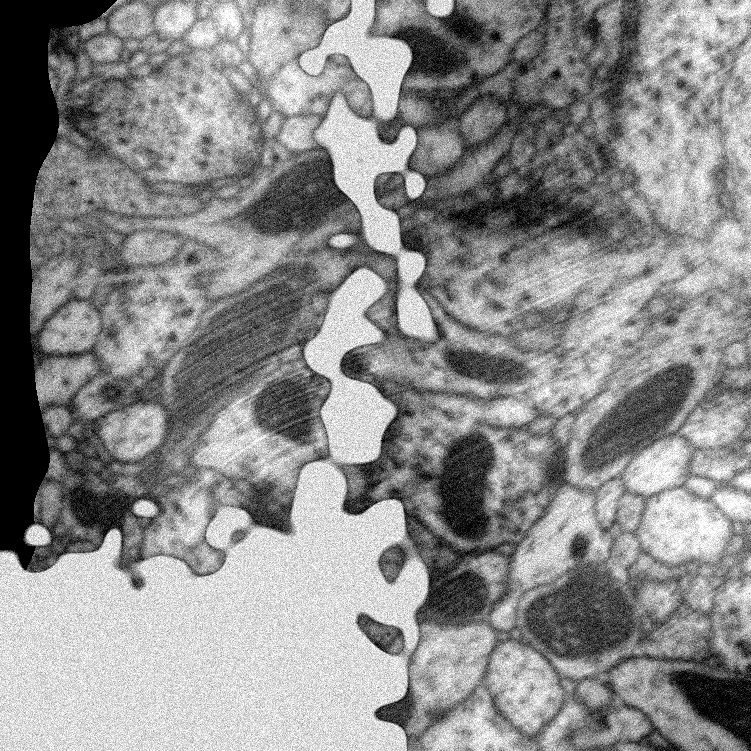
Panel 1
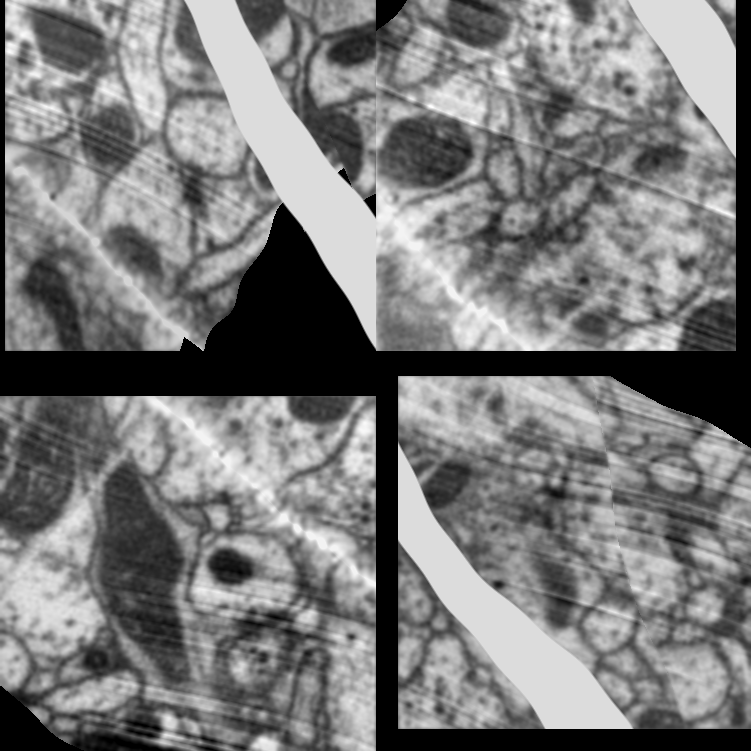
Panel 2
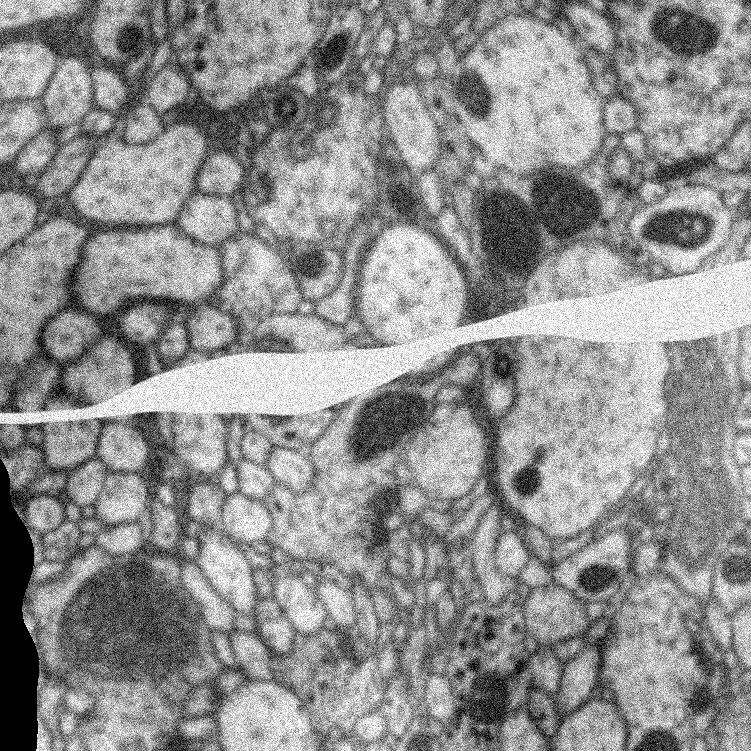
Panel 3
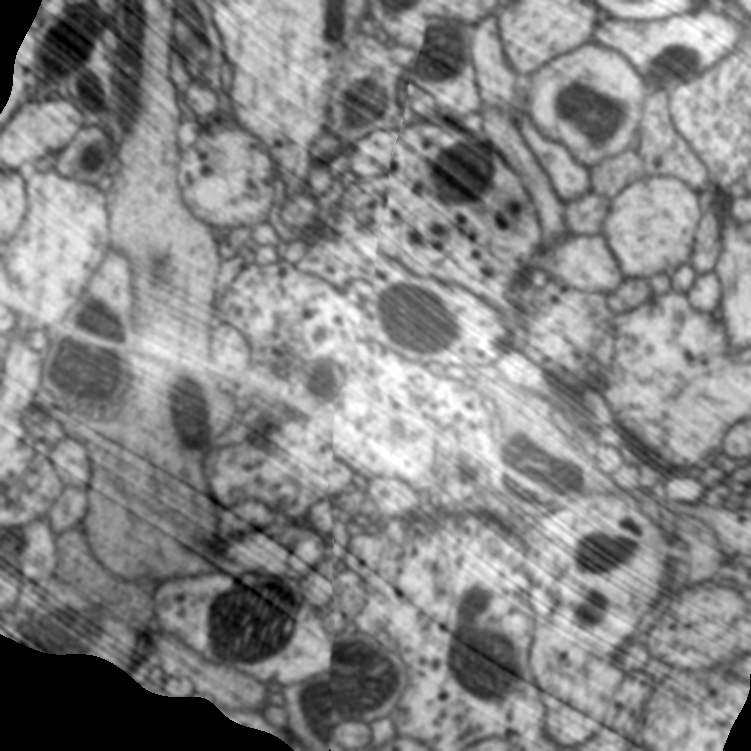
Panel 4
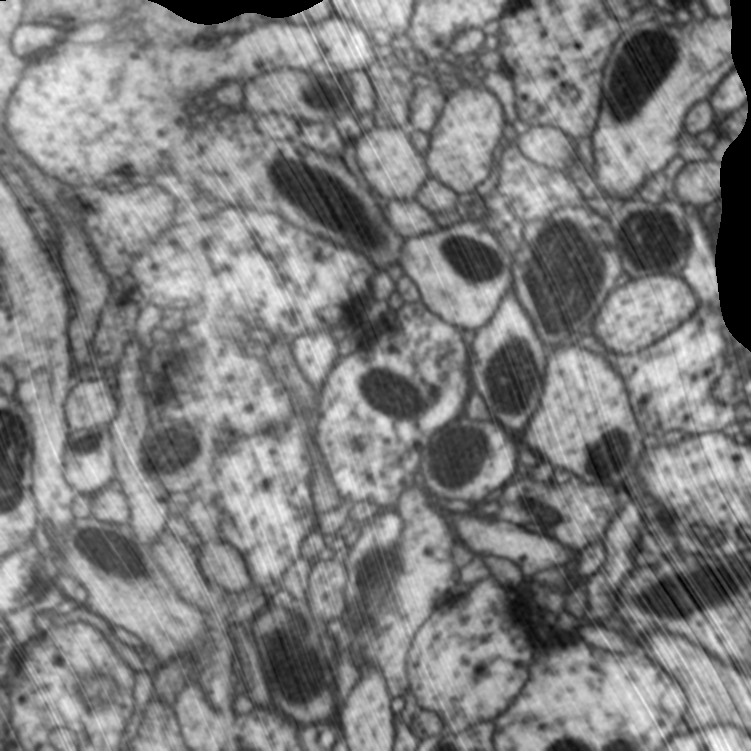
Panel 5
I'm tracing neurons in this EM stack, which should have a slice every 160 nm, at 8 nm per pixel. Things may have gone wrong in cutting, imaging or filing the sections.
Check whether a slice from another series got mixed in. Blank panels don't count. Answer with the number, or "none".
3

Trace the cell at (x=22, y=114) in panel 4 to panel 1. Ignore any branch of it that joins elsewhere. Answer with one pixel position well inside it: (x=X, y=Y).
(x=135, y=432)

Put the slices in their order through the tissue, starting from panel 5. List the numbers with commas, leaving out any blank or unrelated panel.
5, 1, 2, 4

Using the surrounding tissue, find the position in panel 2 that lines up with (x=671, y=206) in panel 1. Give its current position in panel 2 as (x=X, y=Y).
(x=665, y=118)

